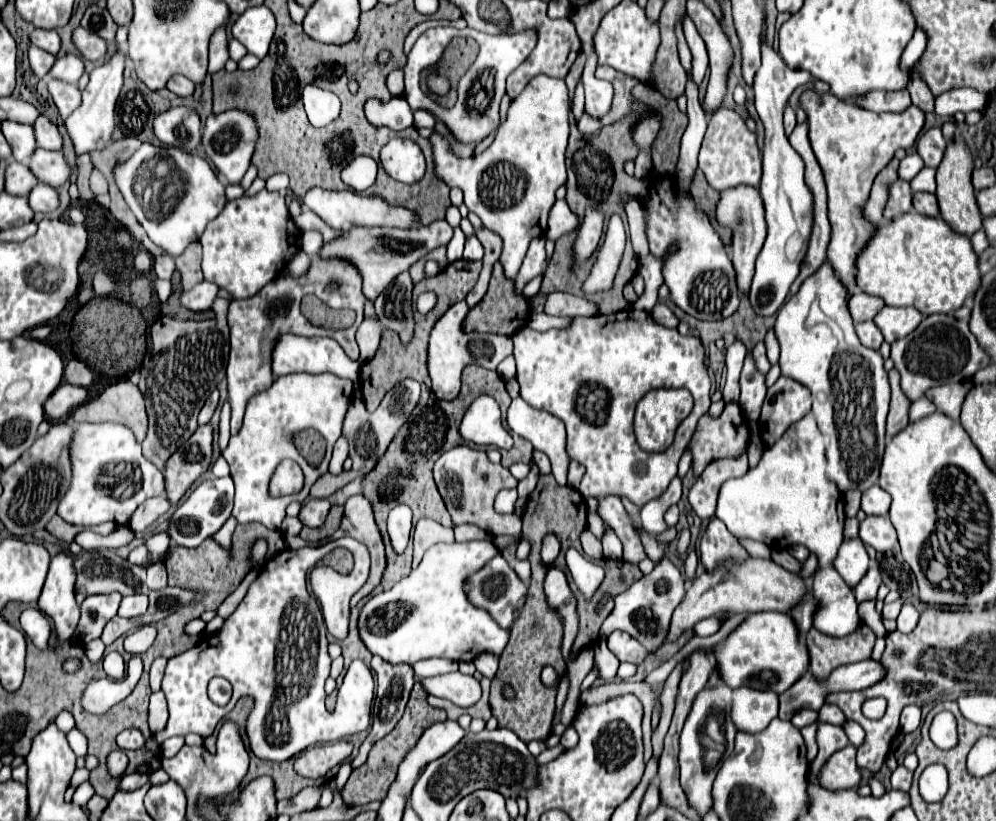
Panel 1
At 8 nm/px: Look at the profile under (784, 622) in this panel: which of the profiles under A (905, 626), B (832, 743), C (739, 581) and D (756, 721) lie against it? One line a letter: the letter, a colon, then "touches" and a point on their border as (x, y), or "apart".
A: apart
B: apart
C: touches (769, 610)
D: touches (757, 689)

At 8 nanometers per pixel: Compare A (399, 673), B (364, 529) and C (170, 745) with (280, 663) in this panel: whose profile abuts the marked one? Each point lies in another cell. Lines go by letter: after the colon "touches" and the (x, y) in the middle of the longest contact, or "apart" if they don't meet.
A: touches (373, 695)
B: touches (357, 540)
C: touches (171, 736)

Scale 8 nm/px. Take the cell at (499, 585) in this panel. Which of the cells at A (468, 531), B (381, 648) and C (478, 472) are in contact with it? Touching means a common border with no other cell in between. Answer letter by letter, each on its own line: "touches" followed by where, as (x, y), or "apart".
A: apart
B: touches (479, 606)
C: touches (505, 559)

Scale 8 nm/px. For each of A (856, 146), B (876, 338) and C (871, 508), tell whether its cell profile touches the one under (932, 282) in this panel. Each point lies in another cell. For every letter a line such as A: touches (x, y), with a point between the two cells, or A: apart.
A: touches (858, 257)
B: apart
C: apart

